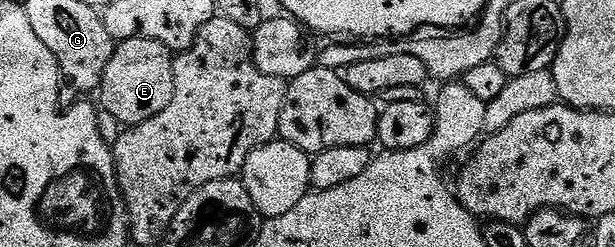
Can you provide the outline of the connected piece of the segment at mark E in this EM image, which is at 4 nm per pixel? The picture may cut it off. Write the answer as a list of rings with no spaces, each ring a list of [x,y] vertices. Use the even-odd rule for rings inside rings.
[[[132,38],[116,43],[107,72],[103,72],[100,109],[111,112],[125,128],[143,124],[143,120],[151,120],[151,116],[159,116],[159,112],[171,104],[175,92],[174,57],[174,51],[168,50],[159,40]]]

